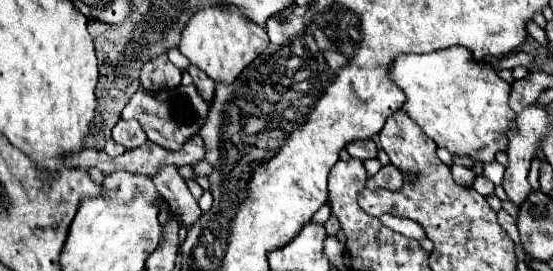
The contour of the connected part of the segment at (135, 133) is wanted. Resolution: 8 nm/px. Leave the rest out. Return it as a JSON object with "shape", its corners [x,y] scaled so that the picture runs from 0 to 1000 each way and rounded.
{"shape":[[[215,439],[215,454],[204,469],[204,498],[201,498],[201,506],[204,506],[212,528],[219,528],[226,550],[255,542],[255,535],[266,520],[255,461],[251,461],[244,439],[237,439],[237,446]]]}

